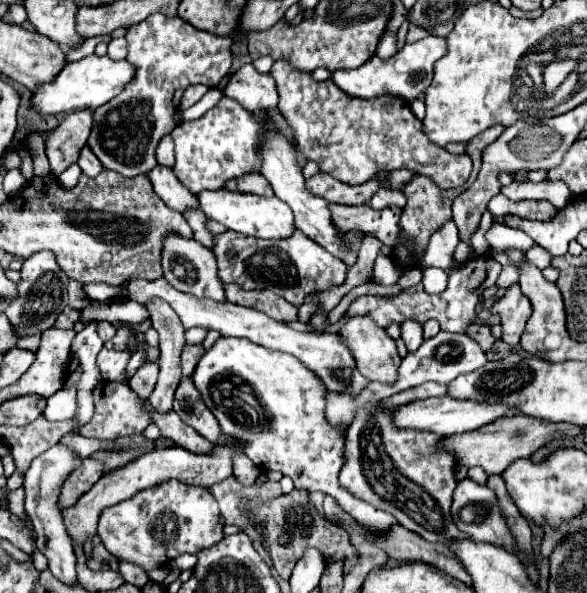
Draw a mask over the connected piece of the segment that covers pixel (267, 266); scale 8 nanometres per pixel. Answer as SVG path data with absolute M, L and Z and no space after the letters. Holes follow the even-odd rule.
M299 229L293 233L293 237L279 241L255 239L228 230L227 233L215 235L213 253L217 257L218 275L223 283L237 283L247 291L267 289L285 297L295 307L301 307L303 301L317 291L343 285L347 275L347 265L341 259L333 257L315 241L307 239L307 235L303 235ZM229 253L233 253L233 259Z

